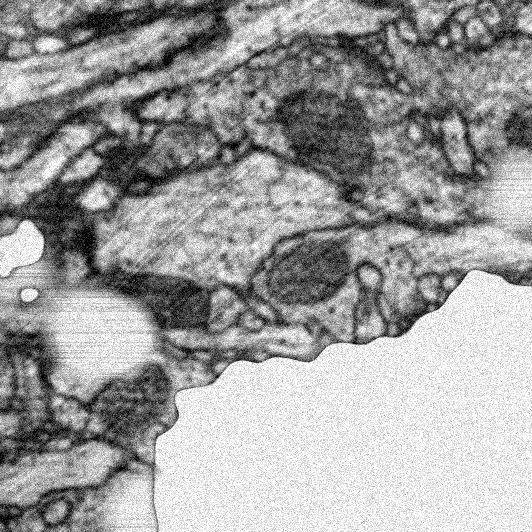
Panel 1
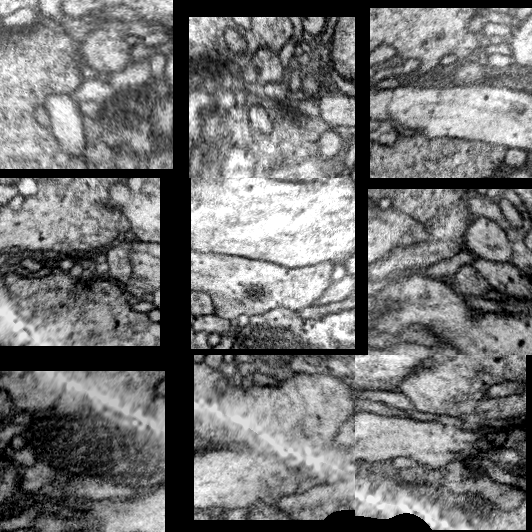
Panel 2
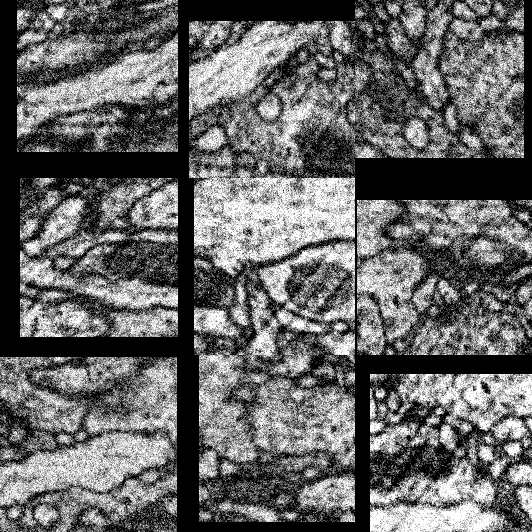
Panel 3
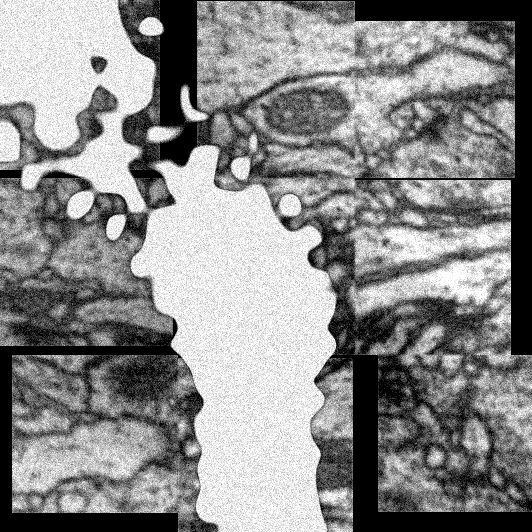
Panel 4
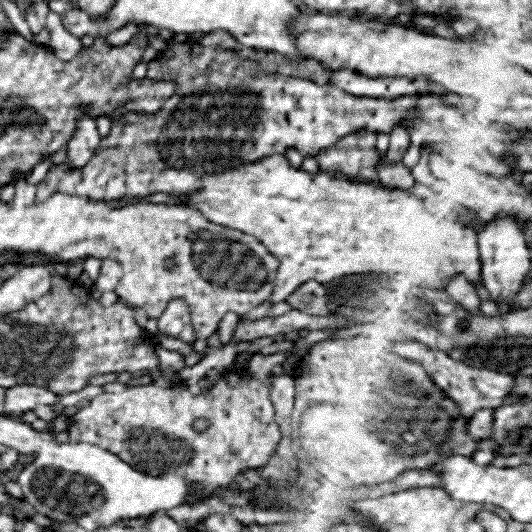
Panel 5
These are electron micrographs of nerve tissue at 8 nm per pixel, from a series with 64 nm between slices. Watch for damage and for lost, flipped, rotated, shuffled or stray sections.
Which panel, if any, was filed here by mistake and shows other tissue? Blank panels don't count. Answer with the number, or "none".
none

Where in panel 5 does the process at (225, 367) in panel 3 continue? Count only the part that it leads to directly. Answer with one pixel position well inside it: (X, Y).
(391, 415)

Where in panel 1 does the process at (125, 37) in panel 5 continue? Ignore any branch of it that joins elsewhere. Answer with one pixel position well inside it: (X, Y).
(408, 32)

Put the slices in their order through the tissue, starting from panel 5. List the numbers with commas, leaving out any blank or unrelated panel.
5, 1, 4, 3, 2

